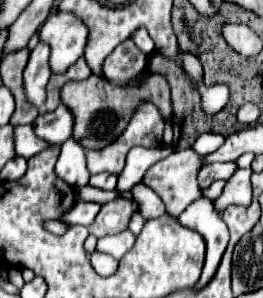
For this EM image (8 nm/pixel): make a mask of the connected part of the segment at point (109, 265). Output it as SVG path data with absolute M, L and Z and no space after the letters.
M94 251L90 255L90 261L92 261L92 265L94 265L94 269L96 269L98 275L112 275L118 269L118 261L114 257L110 257L108 253L104 255L104 253Z

